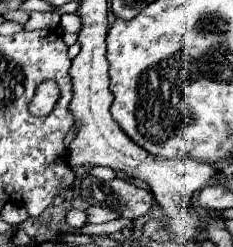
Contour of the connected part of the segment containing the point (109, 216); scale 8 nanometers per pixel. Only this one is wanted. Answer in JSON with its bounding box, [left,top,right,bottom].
[86,206,120,224]

